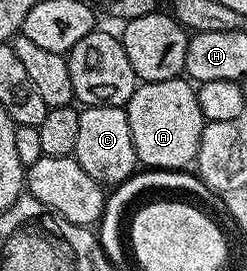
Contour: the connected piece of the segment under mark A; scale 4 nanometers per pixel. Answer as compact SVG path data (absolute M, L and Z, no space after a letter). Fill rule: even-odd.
M187 77L140 82L126 109L136 156L145 167L183 171L195 163L205 121L202 108L198 108L196 86Z

